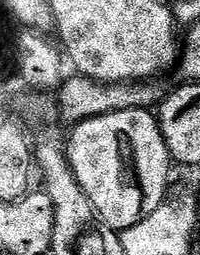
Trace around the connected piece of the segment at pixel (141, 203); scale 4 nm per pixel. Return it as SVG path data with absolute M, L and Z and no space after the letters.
M149 109L116 111L77 122L68 136L70 166L95 213L115 231L131 229L168 196L172 158L157 116Z

